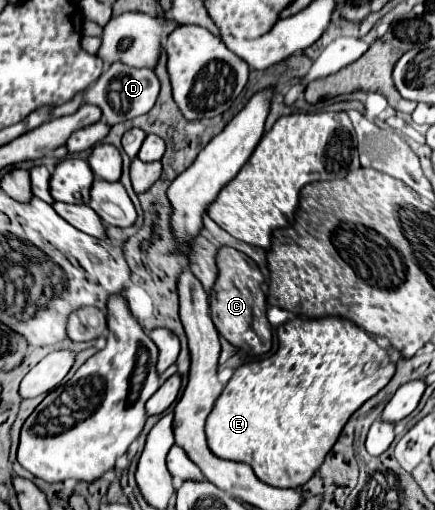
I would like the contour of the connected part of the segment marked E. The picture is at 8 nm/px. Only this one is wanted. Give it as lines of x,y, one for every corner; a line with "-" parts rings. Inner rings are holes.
297,316
277,328
277,338
279,348
273,356
259,362
247,362
235,370
207,418
205,432
207,444
215,456
251,464
257,478
269,486
299,488
323,464
349,416
389,384
395,374
395,364
389,360
387,350
365,330
335,316
313,320
-
367,362
375,368
369,374
365,374

